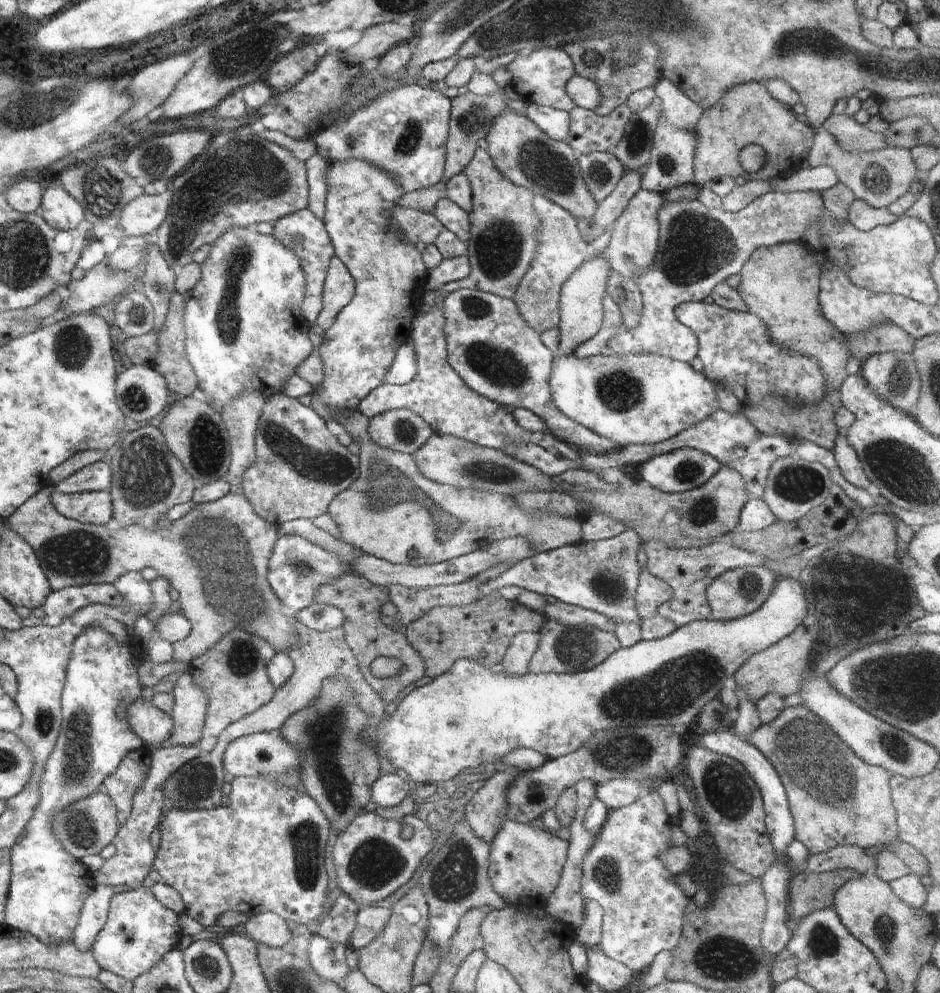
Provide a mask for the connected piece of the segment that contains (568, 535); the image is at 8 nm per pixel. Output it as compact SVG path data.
M358 408L344 413L343 417L338 417L335 424L340 425L359 446L359 475L350 487L330 501L326 514L334 520L336 528L340 531L339 538L362 553L403 565L416 565L422 562L431 564L468 555L488 542L517 537L529 541L534 553L575 545L583 538L578 519L566 519L556 514L526 513L519 510L511 496L459 489L430 480L420 472L412 455L377 445L369 435L369 418Z

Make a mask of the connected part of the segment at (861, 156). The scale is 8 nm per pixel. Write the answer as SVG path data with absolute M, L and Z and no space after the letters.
M822 128L815 131L812 146L807 153L812 167L831 166L836 171L839 182L844 183L856 199L863 200L875 209L888 208L910 191L914 180L922 176L912 158L911 149L886 146L877 151L847 153L835 143L834 137Z

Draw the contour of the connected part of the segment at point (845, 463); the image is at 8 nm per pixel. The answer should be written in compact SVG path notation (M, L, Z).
M838 431L832 450L844 480L858 488L873 491L870 479L865 475L855 448L848 442L845 431Z

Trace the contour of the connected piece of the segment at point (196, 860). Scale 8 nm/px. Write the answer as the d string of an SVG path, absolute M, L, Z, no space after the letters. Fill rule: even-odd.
M267 776L234 777L231 782L231 793L229 794L229 806L220 805L220 808L213 809L177 809L172 807L165 810L157 828L160 830L160 848L156 852L151 870L156 870L162 878L162 882L170 885L183 900L185 914L200 922L204 928L216 924L218 917L225 912L244 912L248 916L253 914L271 912L276 913L289 924L292 922L310 922L322 912L322 904L326 898L326 886L328 886L328 876L324 868L324 856L326 856L326 841L332 825L328 817L321 810L320 805L309 795L304 794L304 790L298 787L290 787L287 794L283 794L280 789L281 784Z

